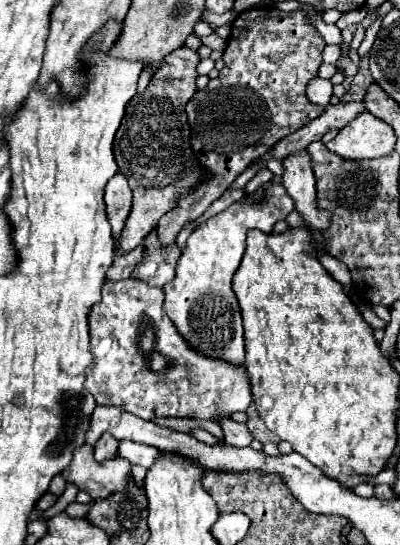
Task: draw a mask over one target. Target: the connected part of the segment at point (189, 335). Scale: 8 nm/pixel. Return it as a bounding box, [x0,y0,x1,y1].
[163,182,293,366]

